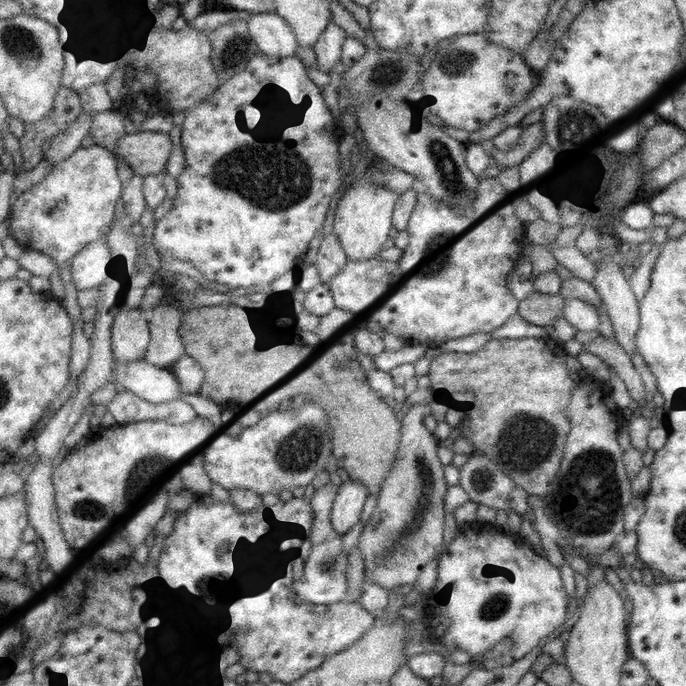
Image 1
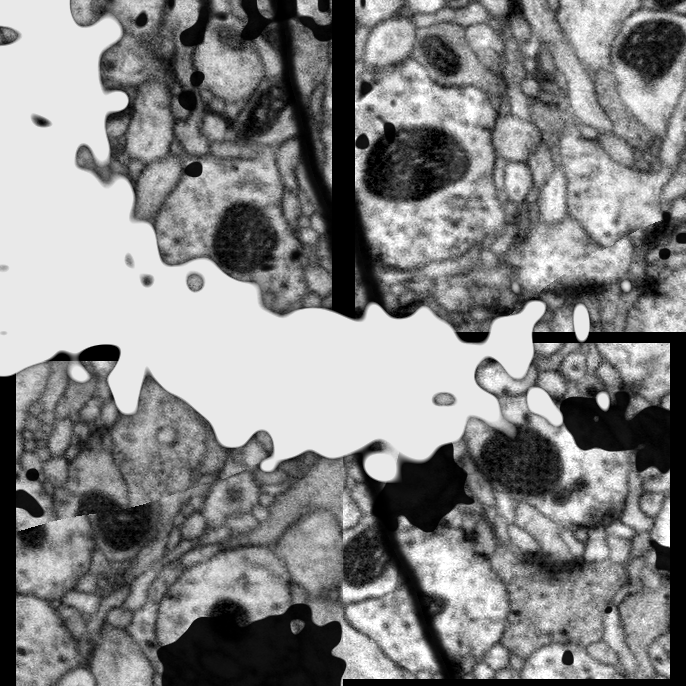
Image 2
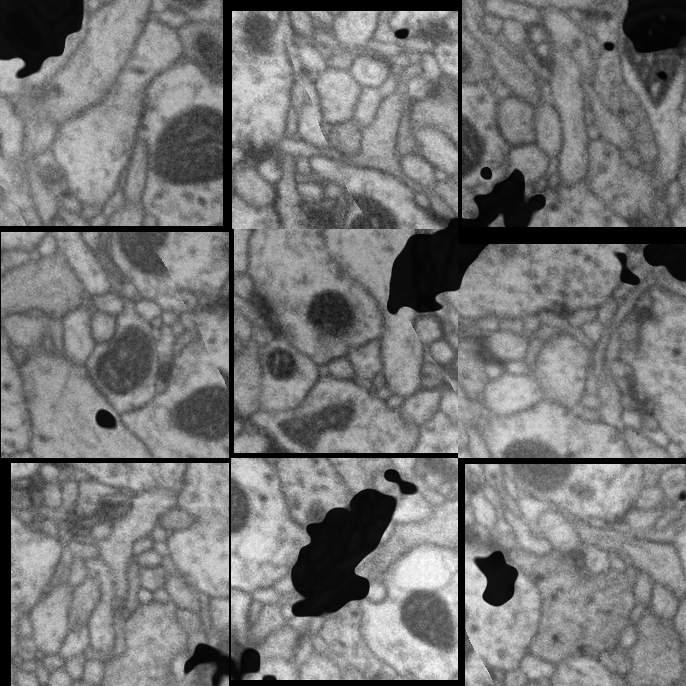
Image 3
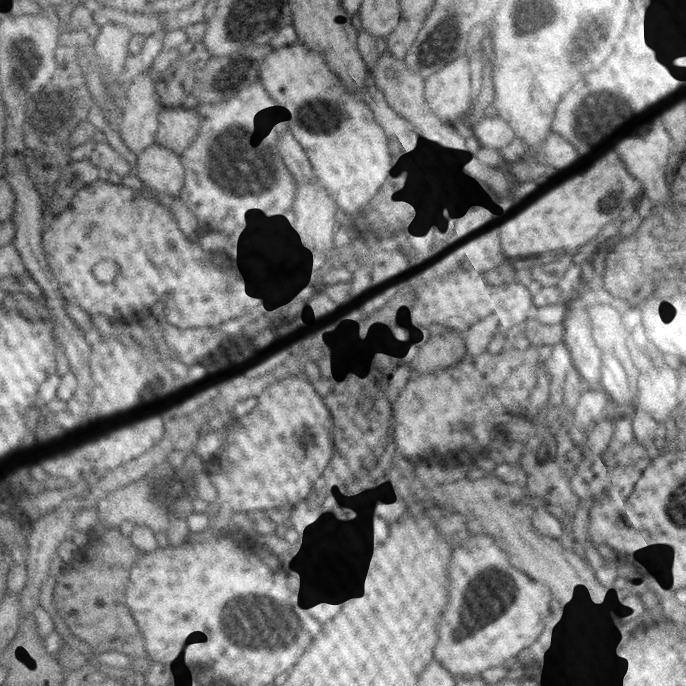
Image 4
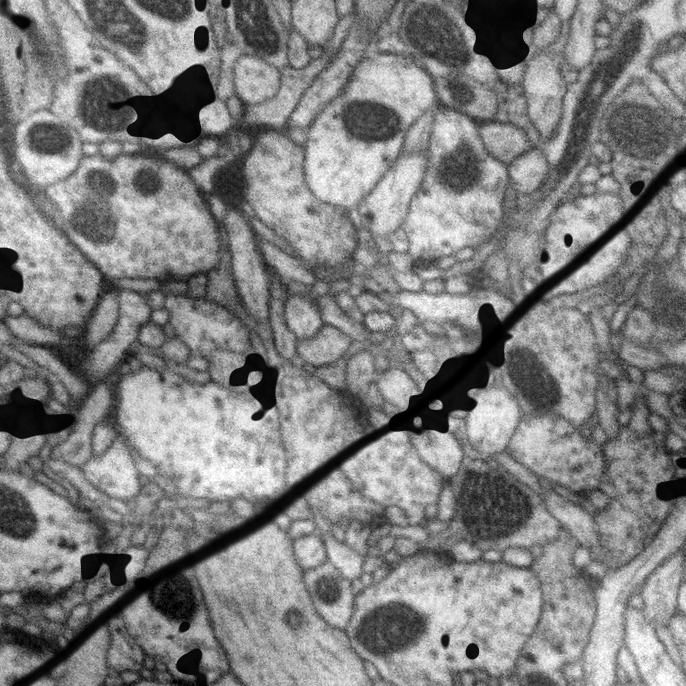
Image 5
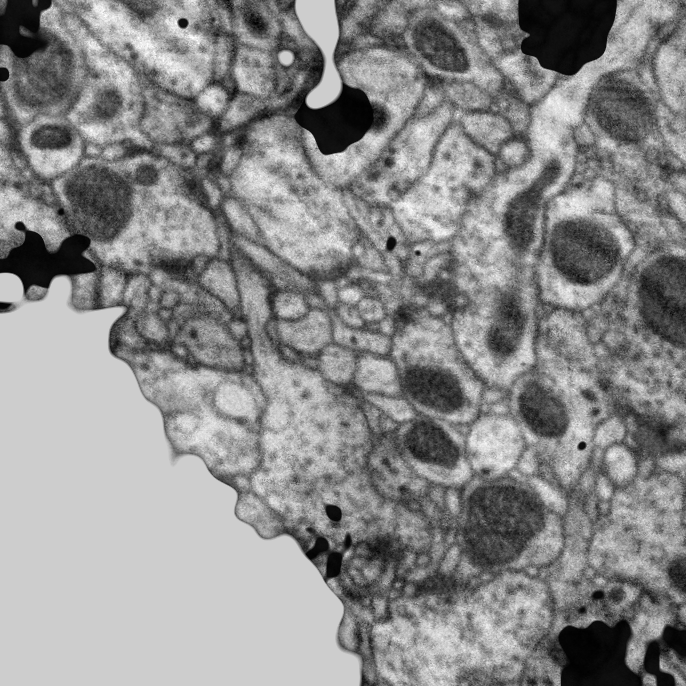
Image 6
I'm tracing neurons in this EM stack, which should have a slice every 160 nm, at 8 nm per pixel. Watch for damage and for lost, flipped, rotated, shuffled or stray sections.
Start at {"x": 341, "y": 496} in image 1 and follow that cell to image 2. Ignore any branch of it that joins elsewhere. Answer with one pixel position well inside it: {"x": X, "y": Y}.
{"x": 343, "y": 513}

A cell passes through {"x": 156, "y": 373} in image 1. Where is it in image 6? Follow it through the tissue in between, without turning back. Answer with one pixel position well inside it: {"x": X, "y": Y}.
{"x": 493, "y": 442}

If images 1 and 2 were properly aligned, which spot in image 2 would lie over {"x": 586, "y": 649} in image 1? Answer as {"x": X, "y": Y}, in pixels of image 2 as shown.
{"x": 129, "y": 665}

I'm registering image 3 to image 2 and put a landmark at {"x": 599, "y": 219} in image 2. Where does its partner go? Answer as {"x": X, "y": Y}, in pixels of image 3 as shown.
{"x": 615, "y": 208}

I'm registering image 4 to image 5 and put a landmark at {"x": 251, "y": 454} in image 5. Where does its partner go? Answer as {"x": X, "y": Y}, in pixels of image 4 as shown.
{"x": 433, "y": 415}

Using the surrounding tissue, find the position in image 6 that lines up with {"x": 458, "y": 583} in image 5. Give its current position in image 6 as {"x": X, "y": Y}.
{"x": 469, "y": 597}

